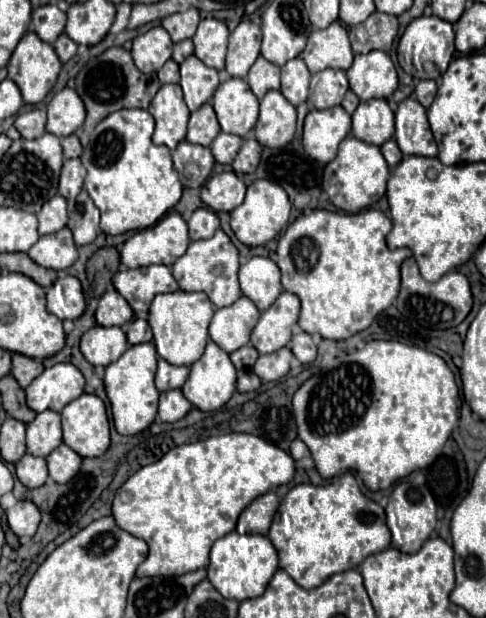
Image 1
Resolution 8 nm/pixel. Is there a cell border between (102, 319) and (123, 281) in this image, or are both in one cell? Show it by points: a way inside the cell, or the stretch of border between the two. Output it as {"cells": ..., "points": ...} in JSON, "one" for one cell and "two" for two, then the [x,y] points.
{"cells":"two","points":[[112,285],[126,299],[135,314]]}

